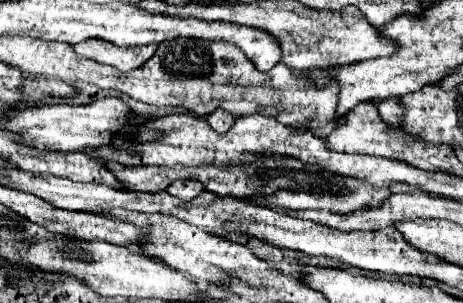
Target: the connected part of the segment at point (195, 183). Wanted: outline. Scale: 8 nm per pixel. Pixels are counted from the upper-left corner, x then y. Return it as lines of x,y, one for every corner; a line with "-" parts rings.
185,180
185,182
173,182
167,192
179,200
193,200
195,196
199,196
203,192
203,184
199,180

